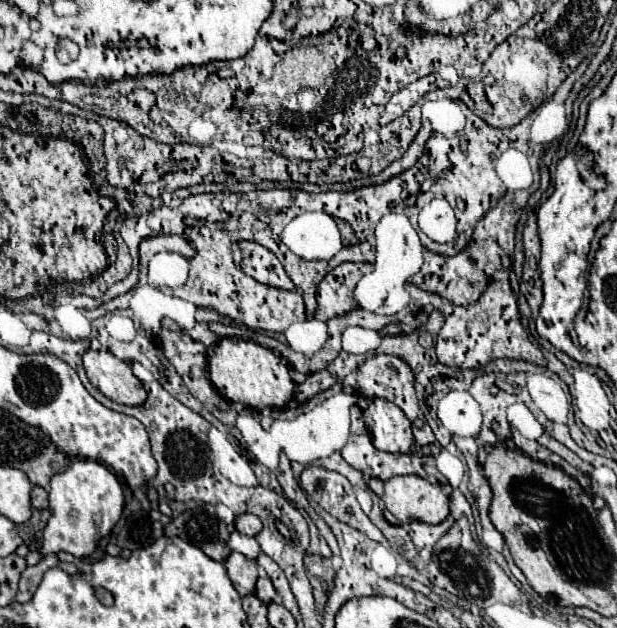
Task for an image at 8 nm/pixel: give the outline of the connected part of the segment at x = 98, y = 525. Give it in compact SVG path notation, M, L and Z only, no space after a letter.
M74 460L68 470L50 478L50 520L42 534L40 554L70 552L76 558L90 556L98 542L110 534L122 514L124 494L116 474L96 460Z

